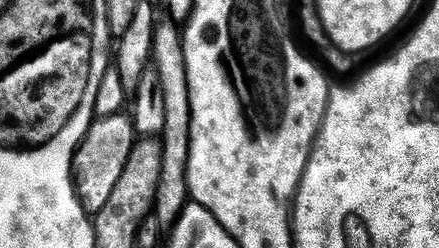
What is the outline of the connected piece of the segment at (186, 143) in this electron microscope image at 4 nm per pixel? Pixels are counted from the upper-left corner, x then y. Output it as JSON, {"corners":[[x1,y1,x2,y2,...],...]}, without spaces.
{"corners":[[172,22,159,23,154,29,154,51,152,62,160,74,160,86,164,89,164,130,162,141,162,165,160,166,160,186,156,190,156,202,152,213,162,230,173,229,182,216,182,211,191,203,188,186,188,158,192,146,192,98,188,86,186,55,182,45,183,35]]}

